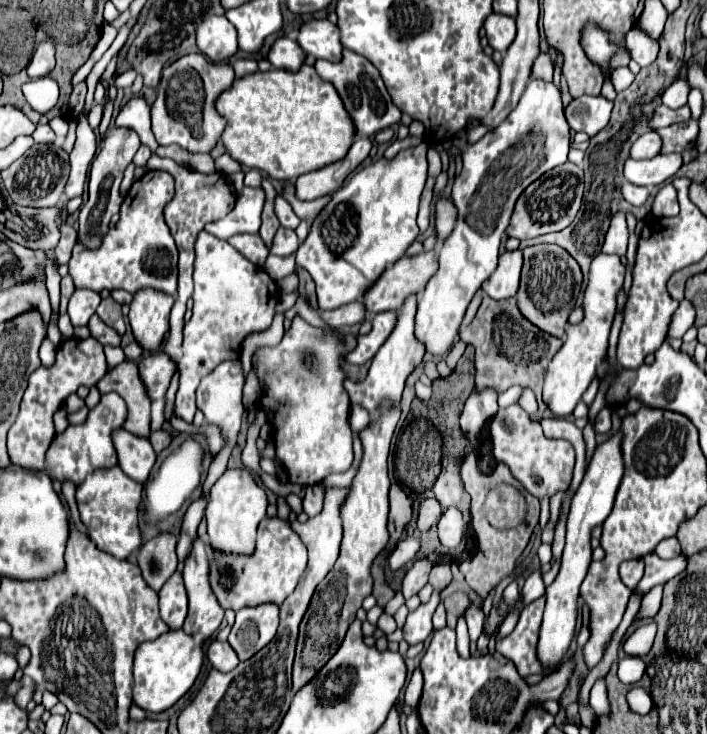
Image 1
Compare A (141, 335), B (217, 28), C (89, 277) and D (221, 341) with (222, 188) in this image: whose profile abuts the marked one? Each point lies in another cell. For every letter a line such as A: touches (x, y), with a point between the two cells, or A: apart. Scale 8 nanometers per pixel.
A: touches (169, 322)
B: apart
C: touches (169, 226)
D: touches (194, 262)

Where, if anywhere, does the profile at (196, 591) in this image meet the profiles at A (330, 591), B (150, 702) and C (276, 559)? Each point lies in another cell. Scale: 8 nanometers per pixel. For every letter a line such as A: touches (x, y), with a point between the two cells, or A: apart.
A: apart
B: touches (192, 633)
C: touches (208, 578)

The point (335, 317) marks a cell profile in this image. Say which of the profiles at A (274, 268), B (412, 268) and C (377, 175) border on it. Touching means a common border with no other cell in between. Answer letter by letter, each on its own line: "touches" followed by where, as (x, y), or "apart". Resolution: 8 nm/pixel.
A: apart
B: touches (366, 307)
C: touches (342, 306)

